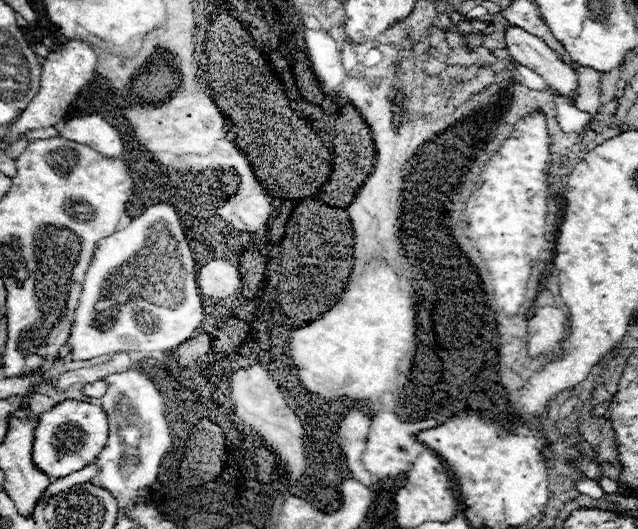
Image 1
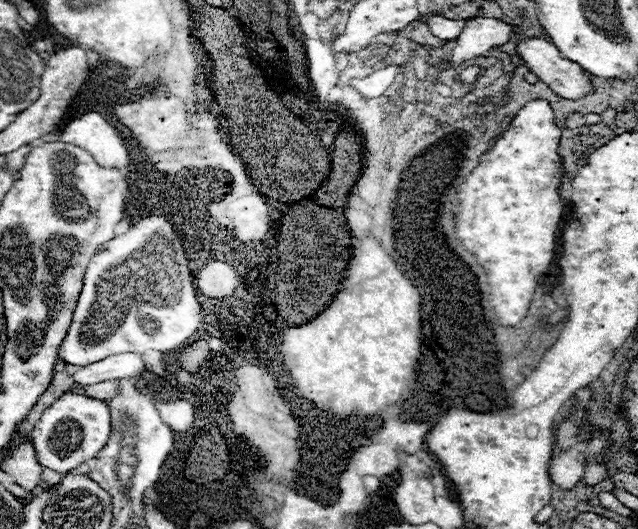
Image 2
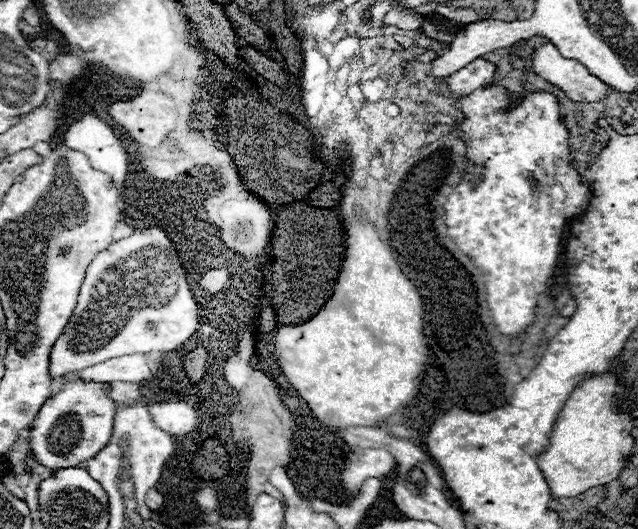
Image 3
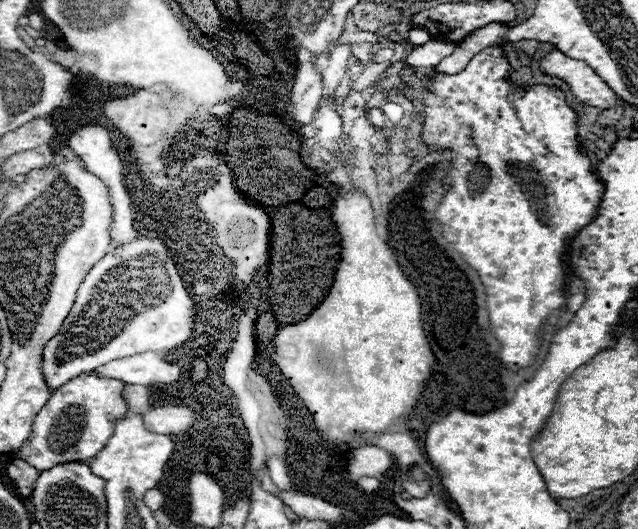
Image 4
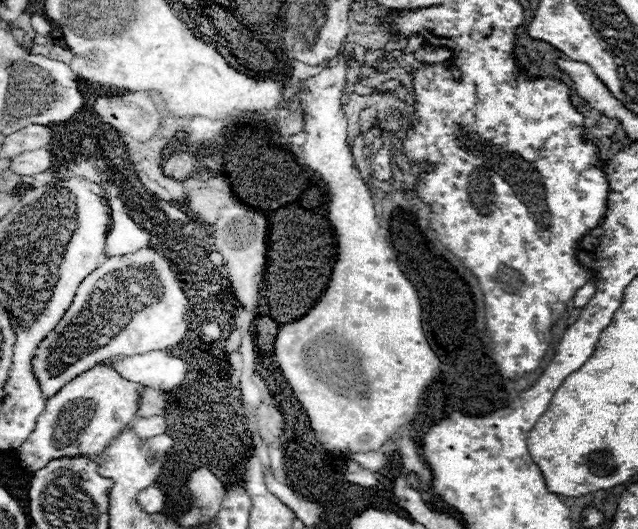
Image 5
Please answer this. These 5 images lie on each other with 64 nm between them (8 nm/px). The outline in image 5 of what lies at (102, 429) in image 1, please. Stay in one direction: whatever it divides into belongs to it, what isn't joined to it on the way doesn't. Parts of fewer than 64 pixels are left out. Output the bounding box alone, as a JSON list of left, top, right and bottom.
[18,362,142,472]

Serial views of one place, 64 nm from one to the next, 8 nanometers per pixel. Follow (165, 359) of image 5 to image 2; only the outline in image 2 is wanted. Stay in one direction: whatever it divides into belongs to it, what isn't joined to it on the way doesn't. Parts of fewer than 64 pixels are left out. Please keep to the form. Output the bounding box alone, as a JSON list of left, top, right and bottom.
[74,354,144,386]

